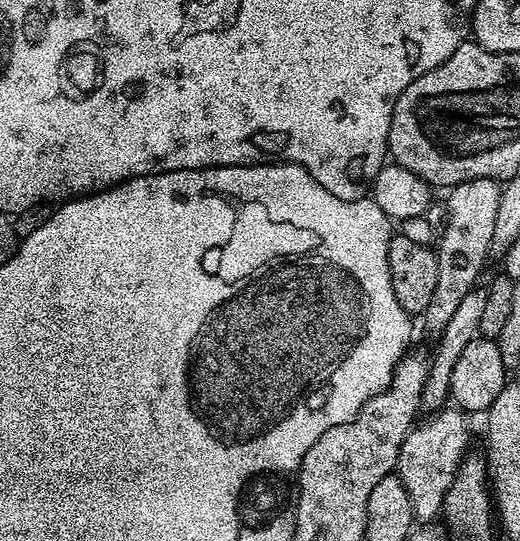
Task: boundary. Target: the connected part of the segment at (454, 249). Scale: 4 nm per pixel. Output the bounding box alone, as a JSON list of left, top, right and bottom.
[424,179,502,333]

